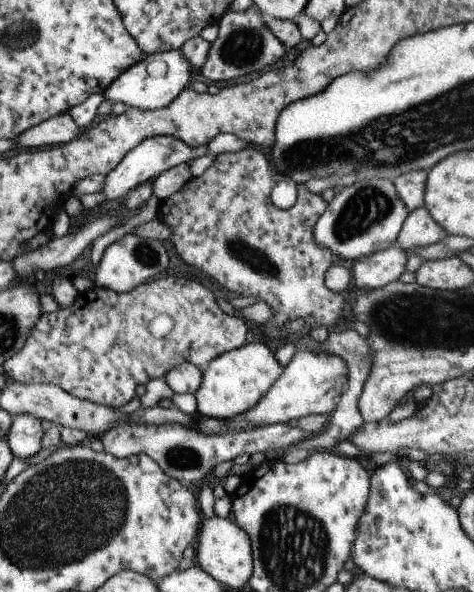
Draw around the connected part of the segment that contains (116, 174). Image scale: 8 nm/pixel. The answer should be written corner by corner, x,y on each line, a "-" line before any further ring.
152,136
141,141
141,143
133,147
130,151
127,151
127,154
123,155
123,159
117,163
117,166
103,175
105,177
103,179
103,189
97,191
97,193
101,193
104,196
103,201
123,198
126,193
133,190
137,185
154,180
163,171
167,171
167,169
171,169
171,167
179,165
179,163
185,163
187,159
193,159
193,157
199,158
205,154
205,151
202,149
189,148
185,143
182,143
175,137

